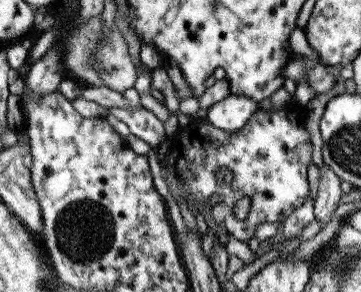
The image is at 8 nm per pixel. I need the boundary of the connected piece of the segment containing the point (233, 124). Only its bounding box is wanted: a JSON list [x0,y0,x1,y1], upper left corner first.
[205,94,259,132]

